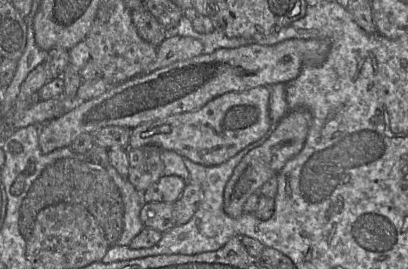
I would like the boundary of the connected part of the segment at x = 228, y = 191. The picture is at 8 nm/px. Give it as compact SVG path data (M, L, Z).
M304 108L290 110L278 122L269 138L242 158L224 189L224 211L227 215L238 218L245 213L244 204L246 200L251 195L258 193L264 183L277 176L286 162L302 150L311 122L312 115L308 110Z

